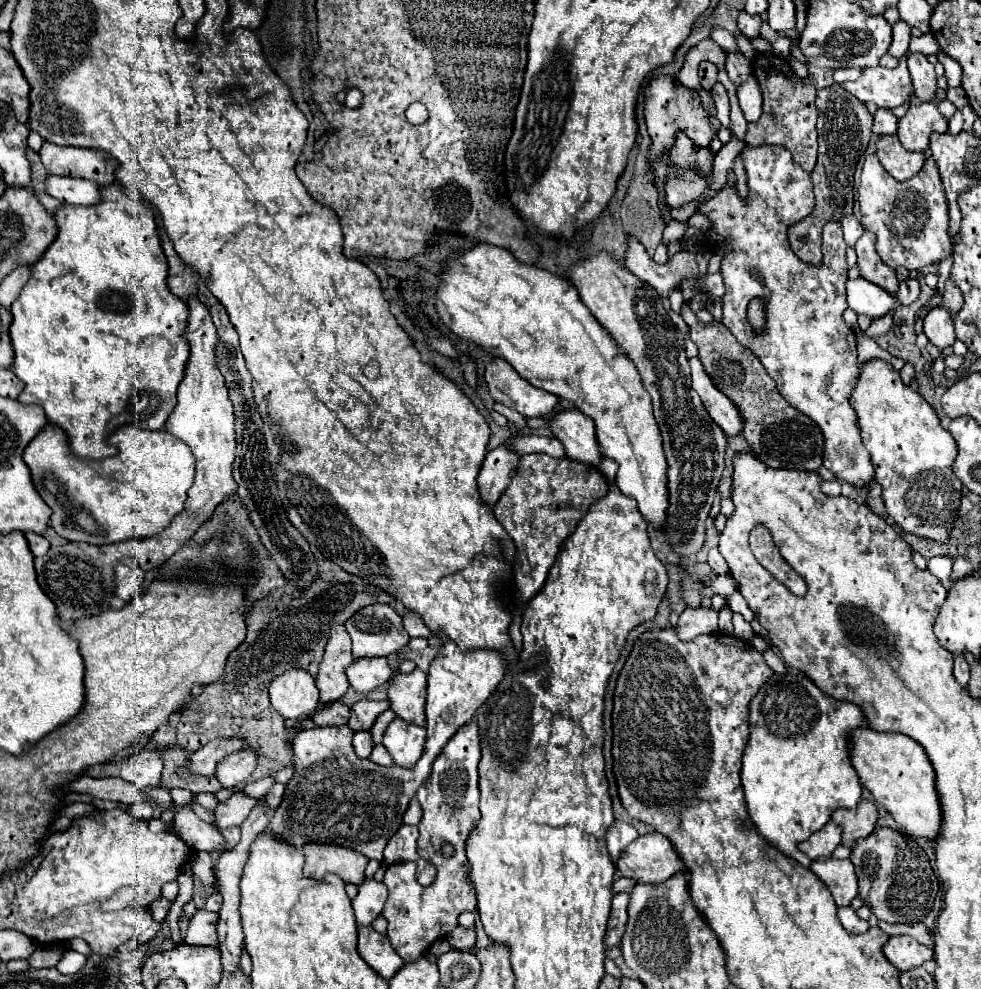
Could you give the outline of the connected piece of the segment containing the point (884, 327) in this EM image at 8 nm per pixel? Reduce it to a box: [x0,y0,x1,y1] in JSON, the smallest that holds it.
[863,312,893,338]

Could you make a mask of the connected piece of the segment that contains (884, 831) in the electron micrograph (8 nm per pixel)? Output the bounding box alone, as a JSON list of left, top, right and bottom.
[851,828,939,924]

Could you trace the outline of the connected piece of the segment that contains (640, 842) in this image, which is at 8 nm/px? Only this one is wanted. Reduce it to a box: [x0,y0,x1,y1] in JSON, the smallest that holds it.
[615,832,685,884]

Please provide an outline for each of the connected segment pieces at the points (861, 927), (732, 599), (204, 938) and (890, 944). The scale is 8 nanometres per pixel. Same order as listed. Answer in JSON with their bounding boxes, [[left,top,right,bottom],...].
[[839,908,869,934],[727,592,753,622],[185,910,217,946],[883,936,933,972]]

